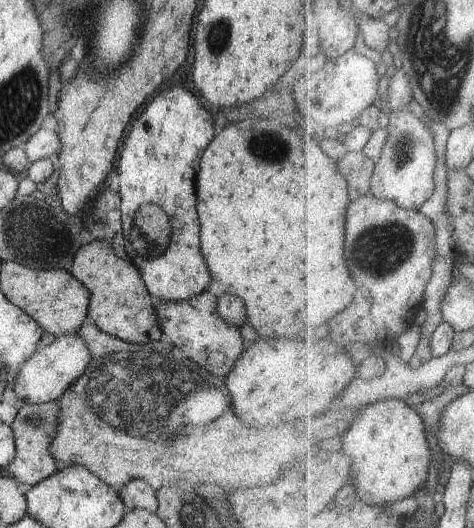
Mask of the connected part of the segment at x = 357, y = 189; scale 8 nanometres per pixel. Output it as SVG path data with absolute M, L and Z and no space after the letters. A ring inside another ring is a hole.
M349 151L348 156L339 161L341 170L347 175L351 186L351 198L355 201L373 192L373 178L377 163L364 151Z

